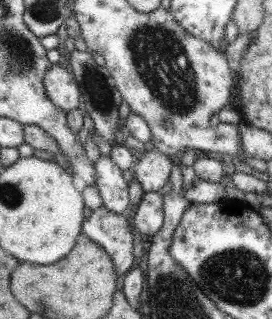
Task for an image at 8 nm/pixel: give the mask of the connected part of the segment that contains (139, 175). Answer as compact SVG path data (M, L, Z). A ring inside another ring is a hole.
M149 150L138 157L130 168L143 193L154 193L165 184L173 165L162 152Z

